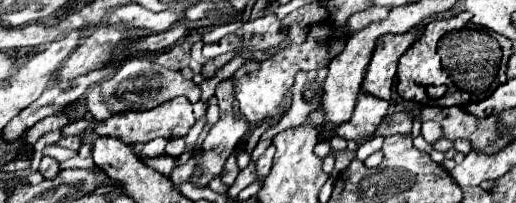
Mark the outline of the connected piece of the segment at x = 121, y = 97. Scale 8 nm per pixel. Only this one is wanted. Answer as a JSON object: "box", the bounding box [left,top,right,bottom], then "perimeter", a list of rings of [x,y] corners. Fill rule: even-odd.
{"box":[86,57,200,121],"perimeter":[[[134,57],[134,59],[124,61],[112,79],[90,87],[90,91],[86,95],[86,109],[96,121],[106,121],[112,115],[122,113],[122,111],[152,109],[152,107],[156,107],[168,99],[174,99],[178,95],[184,95],[190,99],[190,103],[196,103],[200,99],[200,87],[194,81],[184,79],[178,71],[170,71],[150,59]]]}

